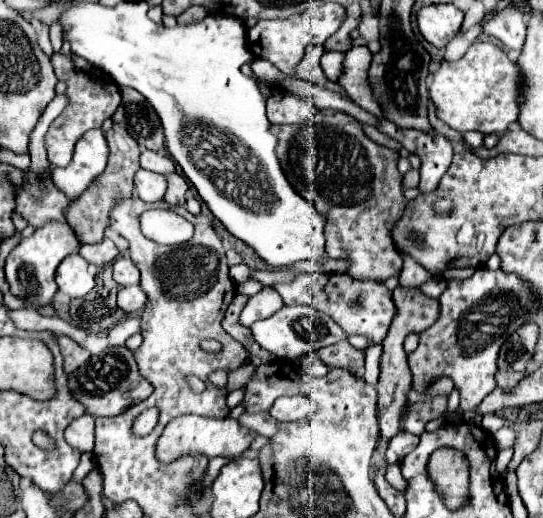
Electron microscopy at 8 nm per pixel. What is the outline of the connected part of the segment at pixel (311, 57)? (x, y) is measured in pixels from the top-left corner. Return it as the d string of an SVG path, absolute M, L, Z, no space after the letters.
M309 44L309 48L307 48L307 52L305 52L301 64L297 64L295 72L297 72L297 76L303 78L303 80L321 84L321 86L331 88L331 90L339 90L339 92L343 94L343 88L341 88L337 82L329 82L329 80L325 80L325 74L323 74L321 64L319 64L323 52L325 52L323 46L319 46L319 44Z

